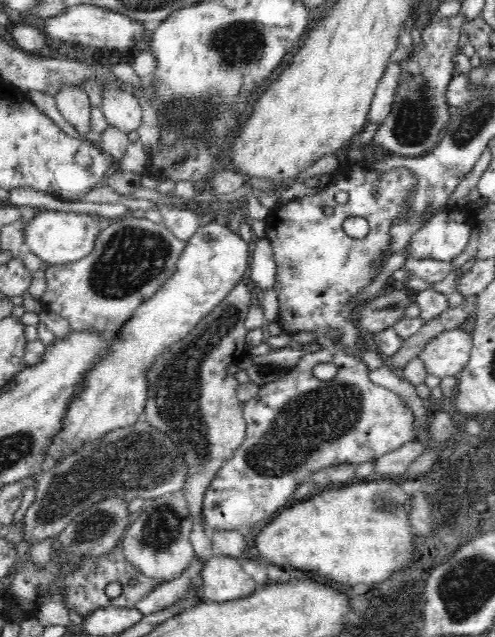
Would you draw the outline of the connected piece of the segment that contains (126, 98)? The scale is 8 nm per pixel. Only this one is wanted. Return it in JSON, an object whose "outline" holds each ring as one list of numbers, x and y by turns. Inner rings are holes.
{"outline":[[105,83,102,87,103,115,111,127,116,127,123,133,138,131,141,121,145,117,145,110,132,93,115,87,112,83]]}

